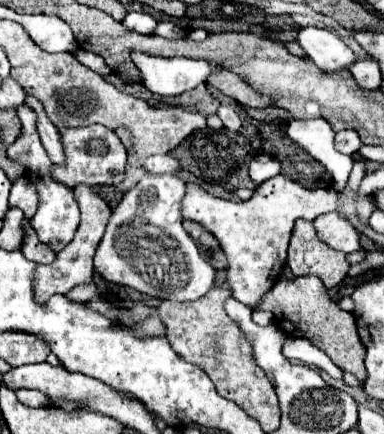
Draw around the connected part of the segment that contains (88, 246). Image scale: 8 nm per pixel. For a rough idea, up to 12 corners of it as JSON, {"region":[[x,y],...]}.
{"region":[[74,187],[80,227],[54,263],[36,265],[39,303],[92,281],[92,259],[112,211]]}

